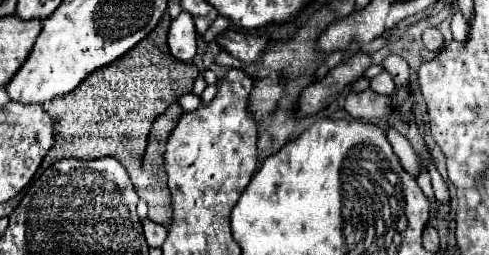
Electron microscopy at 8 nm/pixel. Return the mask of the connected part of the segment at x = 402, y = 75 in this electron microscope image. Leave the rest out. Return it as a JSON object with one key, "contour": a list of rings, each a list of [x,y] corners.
{"contour":[[[390,54],[390,56],[382,62],[382,66],[388,70],[388,74],[392,76],[392,80],[394,80],[396,86],[408,84],[408,64],[406,64],[400,56]]]}

